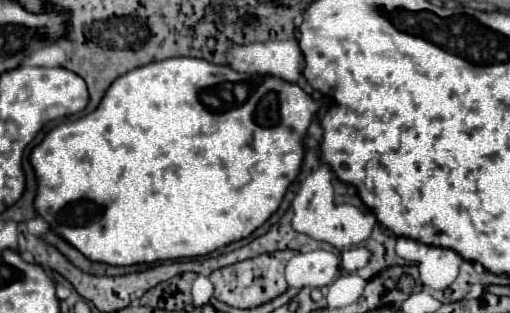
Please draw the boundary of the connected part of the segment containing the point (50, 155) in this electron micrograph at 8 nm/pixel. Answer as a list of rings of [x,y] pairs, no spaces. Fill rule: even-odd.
[[[169,58],[161,62],[151,62],[139,66],[123,76],[119,76],[101,98],[95,112],[75,120],[55,126],[43,140],[31,150],[29,162],[37,178],[37,196],[35,212],[43,218],[51,232],[59,234],[67,244],[77,248],[87,260],[103,262],[111,266],[133,266],[133,264],[151,264],[159,260],[177,260],[209,254],[221,246],[247,238],[255,228],[259,228],[281,204],[289,184],[297,178],[299,166],[303,160],[303,136],[311,122],[311,116],[319,110],[319,102],[307,96],[297,84],[285,84],[273,76],[247,76],[233,72],[229,66],[215,66],[199,58]],[[275,90],[281,94],[281,124],[277,128],[261,128],[253,122],[255,104],[269,92]]]

